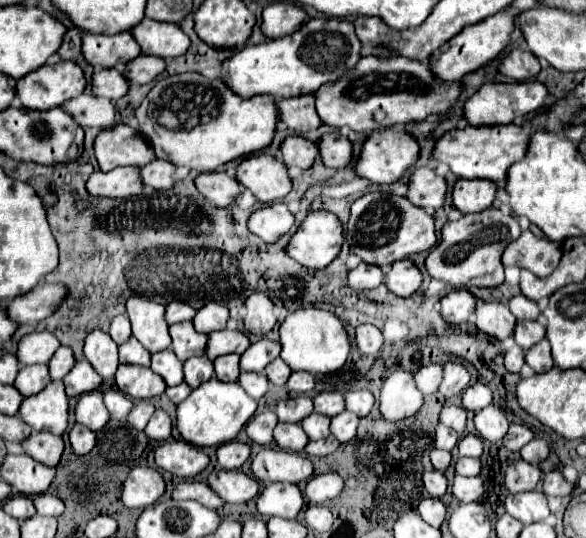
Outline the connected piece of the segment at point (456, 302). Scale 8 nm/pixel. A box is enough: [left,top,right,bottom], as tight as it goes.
[442,290,476,324]

